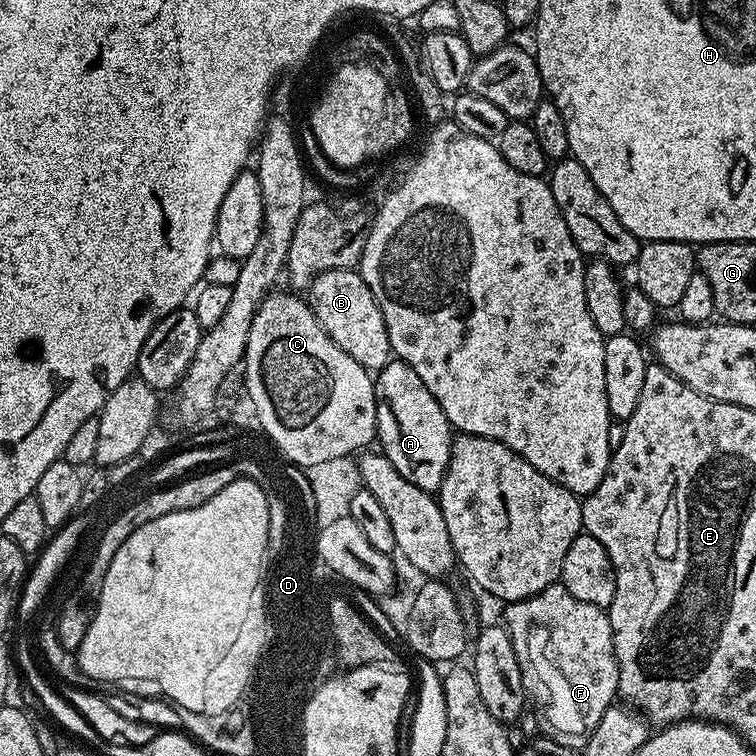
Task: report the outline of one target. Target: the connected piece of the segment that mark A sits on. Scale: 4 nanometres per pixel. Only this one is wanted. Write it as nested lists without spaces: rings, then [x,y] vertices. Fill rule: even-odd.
[[[395,358],[375,373],[374,383],[376,440],[384,456],[394,462],[394,470],[398,470],[406,482],[414,482],[414,486],[427,492],[439,493],[454,439],[454,429],[442,406],[438,406],[434,394],[426,390],[426,382],[422,382],[408,364]]]

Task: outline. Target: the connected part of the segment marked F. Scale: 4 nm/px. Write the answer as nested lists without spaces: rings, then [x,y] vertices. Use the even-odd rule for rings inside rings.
[[[563,583],[551,584],[546,590],[534,594],[525,600],[514,600],[502,617],[507,628],[514,654],[518,658],[518,666],[522,674],[522,682],[530,693],[530,700],[536,703],[544,720],[553,728],[554,739],[562,746],[583,749],[592,731],[602,722],[602,714],[613,707],[618,696],[618,662],[614,654],[614,638],[610,618],[605,609],[596,604],[582,602],[564,588]]]

